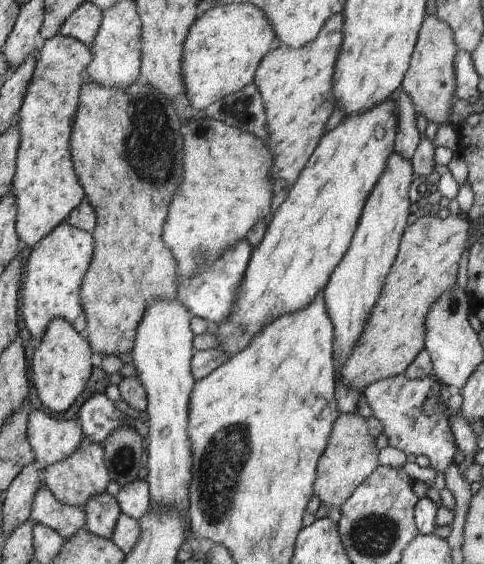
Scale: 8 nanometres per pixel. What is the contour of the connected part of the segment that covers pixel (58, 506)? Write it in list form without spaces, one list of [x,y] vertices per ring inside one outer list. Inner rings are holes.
[[[45,485],[39,486],[32,504],[30,518],[57,532],[63,540],[75,536],[77,530],[86,528],[84,510],[61,504]]]

